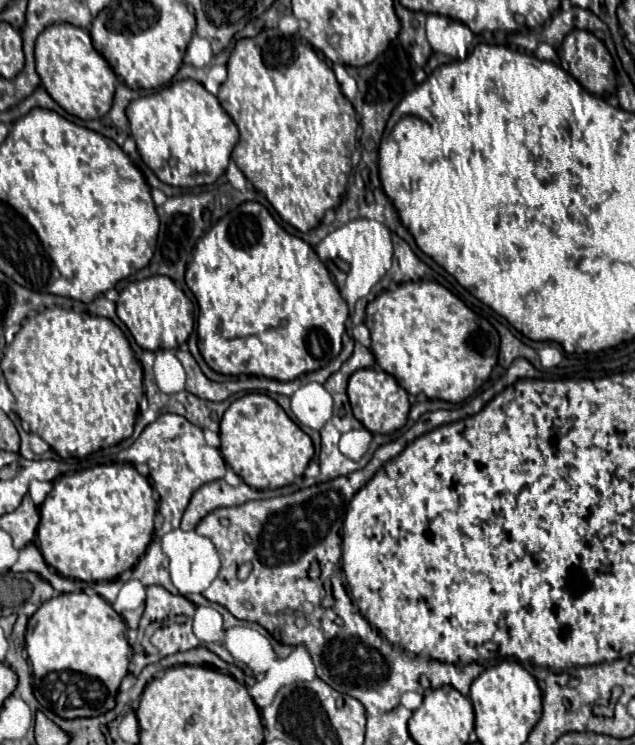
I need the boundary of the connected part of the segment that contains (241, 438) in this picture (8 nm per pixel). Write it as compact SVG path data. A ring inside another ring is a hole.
M245 394L237 398L221 420L221 454L245 484L257 490L275 490L303 476L313 458L311 438L285 414L267 394Z

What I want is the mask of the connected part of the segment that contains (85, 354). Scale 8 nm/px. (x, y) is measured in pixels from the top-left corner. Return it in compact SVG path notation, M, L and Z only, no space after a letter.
M53 308L31 314L15 334L1 360L1 370L17 400L15 412L29 430L41 436L61 458L83 458L105 446L113 446L133 434L139 412L137 394L141 394L143 368L133 356L123 332L109 320L91 314L77 314L65 308Z

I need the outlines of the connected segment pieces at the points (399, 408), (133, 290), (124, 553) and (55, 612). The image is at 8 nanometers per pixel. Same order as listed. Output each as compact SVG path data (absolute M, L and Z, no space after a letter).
M357 370L349 378L347 394L351 400L353 416L373 434L393 434L395 430L401 430L409 416L409 394L383 370Z
M149 276L145 280L137 280L127 284L127 288L119 294L117 300L117 316L121 322L129 328L131 336L143 350L175 350L193 332L195 316L193 302L185 296L183 290L175 286L175 282L169 276Z
M107 464L89 470L65 474L53 482L53 490L39 508L41 522L37 528L39 550L49 566L67 578L77 578L83 582L113 580L125 570L133 568L149 546L155 530L157 502L153 498L153 488L147 478L143 478L131 464Z
M59 594L29 618L25 648L33 666L37 702L65 720L93 718L117 706L121 680L129 674L127 622L99 594Z

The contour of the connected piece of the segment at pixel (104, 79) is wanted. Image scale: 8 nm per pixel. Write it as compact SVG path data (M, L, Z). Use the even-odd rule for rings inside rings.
M71 24L45 28L35 44L35 62L43 88L67 114L81 120L95 120L109 112L117 78L105 58L93 48L87 30Z

